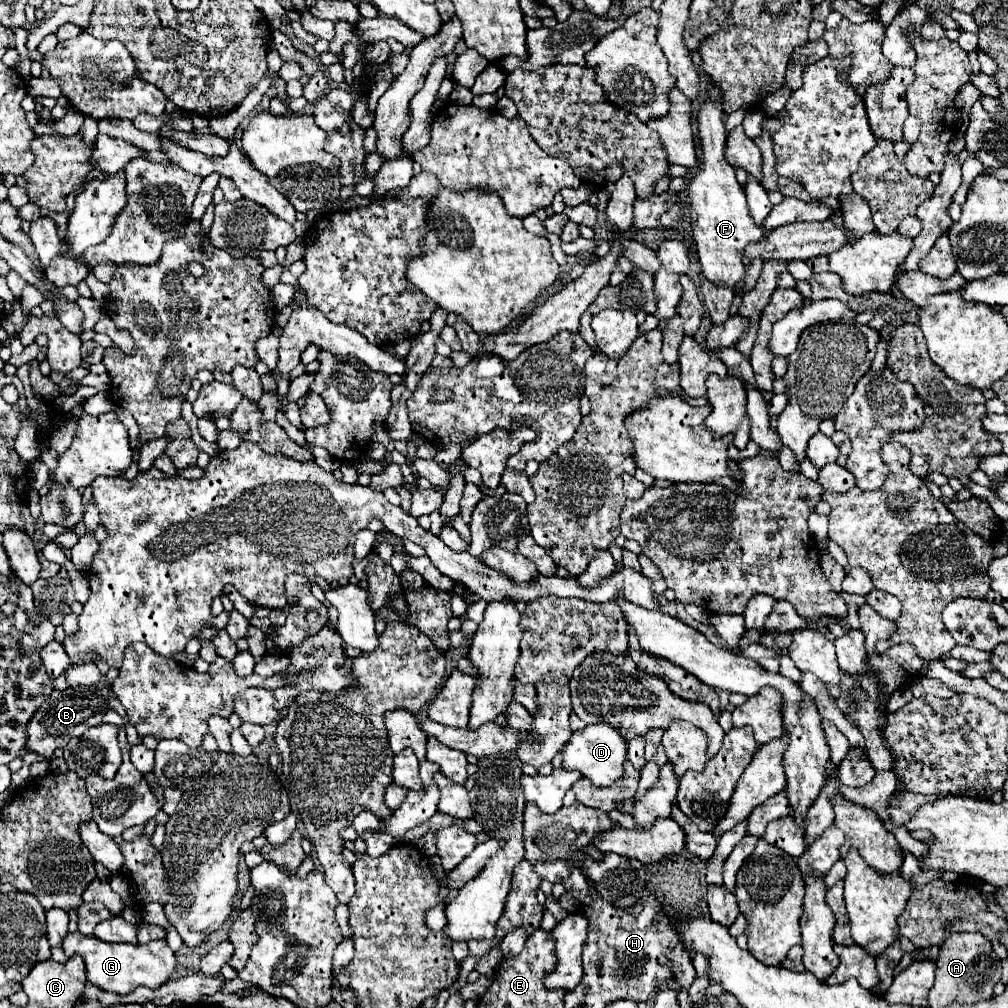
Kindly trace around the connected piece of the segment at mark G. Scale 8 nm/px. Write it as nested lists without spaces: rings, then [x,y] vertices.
[[[78,930],[68,932],[62,940],[62,950],[66,956],[80,954],[86,962],[88,982],[114,994],[130,994],[138,986],[158,988],[164,982],[168,982],[174,976],[176,970],[176,958],[172,950],[168,948],[166,940],[154,940],[146,946],[140,944],[108,944],[98,940],[96,936],[82,936]]]

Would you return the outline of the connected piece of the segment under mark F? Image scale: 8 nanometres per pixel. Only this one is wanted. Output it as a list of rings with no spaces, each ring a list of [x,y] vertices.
[[[706,100],[698,110],[698,134],[702,144],[702,162],[700,170],[688,178],[686,194],[690,204],[690,222],[692,222],[692,236],[698,248],[700,264],[704,276],[712,284],[738,284],[742,276],[746,276],[746,288],[740,292],[750,290],[756,284],[756,278],[762,272],[762,264],[750,264],[750,272],[746,272],[746,264],[742,262],[742,252],[750,240],[758,240],[764,236],[764,230],[758,228],[748,212],[746,194],[736,182],[736,172],[724,160],[726,148],[726,128],[724,128],[724,110],[720,102]]]

